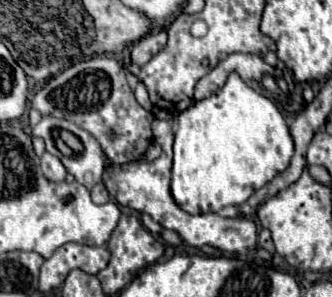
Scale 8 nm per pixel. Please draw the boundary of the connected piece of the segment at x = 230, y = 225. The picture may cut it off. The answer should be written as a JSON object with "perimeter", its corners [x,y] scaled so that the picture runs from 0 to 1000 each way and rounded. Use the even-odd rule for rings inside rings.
{"perimeter":[[[497,404],[461,411],[461,451],[467,478],[485,485],[491,512],[461,545],[383,545],[383,552],[328,552],[310,579],[310,620],[328,640],[328,660],[346,667],[364,694],[389,694],[413,714],[443,714],[467,747],[479,747],[491,768],[527,774],[569,828],[648,828],[678,848],[702,855],[750,855],[774,848],[774,761],[756,734],[708,727],[708,734],[666,734],[660,721],[599,721],[575,727],[551,714],[527,673],[515,667],[509,613],[515,613],[515,492],[521,492],[521,438],[515,418]]]}

